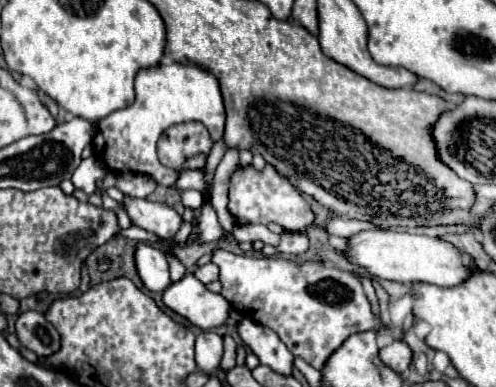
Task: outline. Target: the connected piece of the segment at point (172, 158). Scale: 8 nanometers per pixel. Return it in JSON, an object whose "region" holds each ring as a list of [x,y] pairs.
{"region":[[[189,121],[189,123],[171,125],[169,129],[163,131],[157,143],[157,155],[163,165],[177,169],[197,153],[207,155],[211,147],[213,141],[209,137],[207,127],[203,123]]]}

